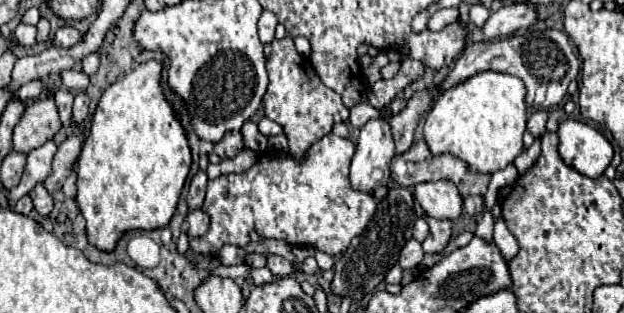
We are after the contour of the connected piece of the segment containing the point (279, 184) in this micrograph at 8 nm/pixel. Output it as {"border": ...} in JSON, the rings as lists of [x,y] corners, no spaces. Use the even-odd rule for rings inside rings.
{"border":[[[333,133],[325,135],[317,143],[311,145],[303,163],[295,161],[291,155],[273,155],[265,153],[259,161],[245,173],[229,173],[211,179],[207,185],[207,197],[203,203],[203,211],[211,215],[211,227],[203,237],[189,239],[191,251],[201,255],[215,257],[221,245],[247,245],[251,241],[251,231],[255,231],[263,239],[281,239],[289,245],[297,247],[313,247],[325,251],[329,255],[339,255],[345,251],[353,237],[357,237],[373,217],[377,209],[377,199],[369,193],[361,193],[351,189],[349,185],[349,163],[355,153],[355,143],[351,139],[335,137]]]}

